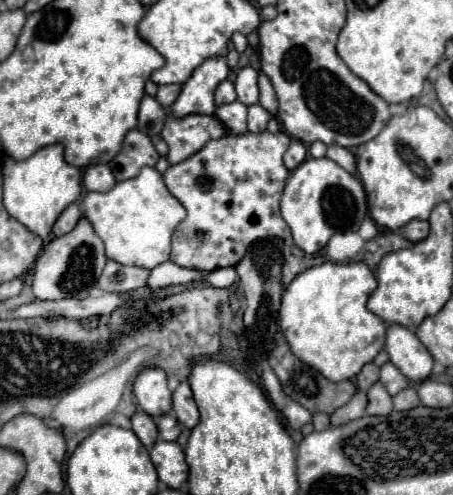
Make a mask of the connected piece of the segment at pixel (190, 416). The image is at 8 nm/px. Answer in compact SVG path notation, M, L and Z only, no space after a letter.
M181 381L181 385L173 391L173 411L171 411L177 421L189 429L199 423L199 411L195 405L195 399L191 395L191 387L187 381Z

